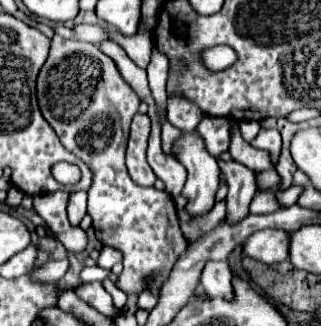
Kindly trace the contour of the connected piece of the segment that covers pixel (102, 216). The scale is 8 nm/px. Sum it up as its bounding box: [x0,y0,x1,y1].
[37,36,187,294]

